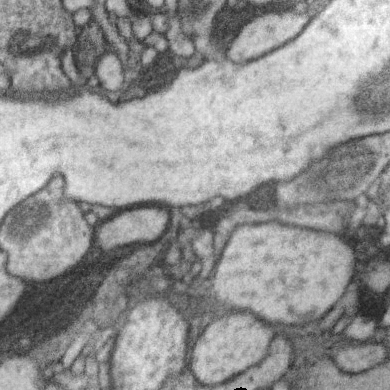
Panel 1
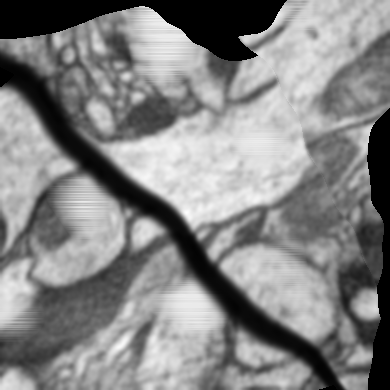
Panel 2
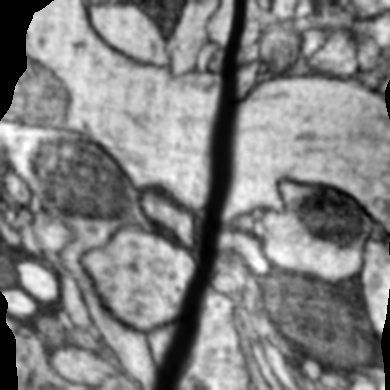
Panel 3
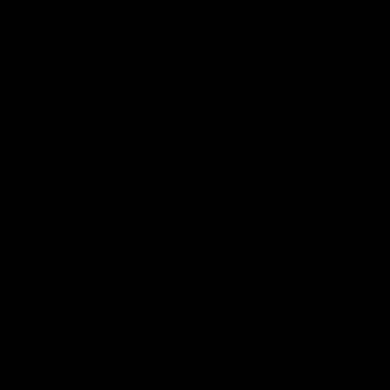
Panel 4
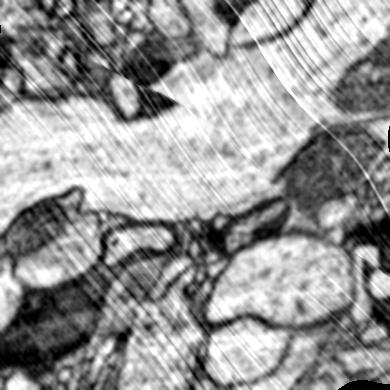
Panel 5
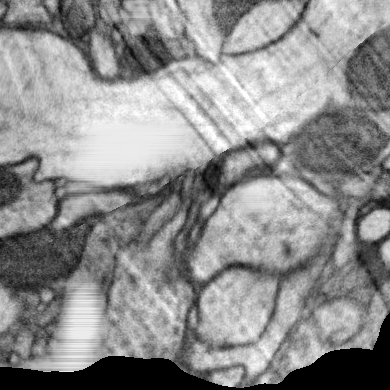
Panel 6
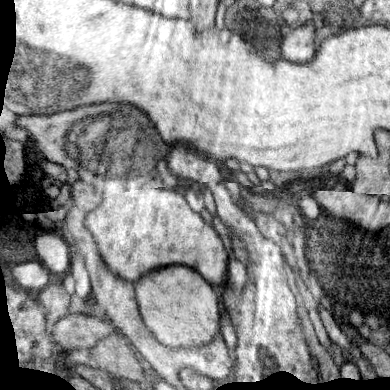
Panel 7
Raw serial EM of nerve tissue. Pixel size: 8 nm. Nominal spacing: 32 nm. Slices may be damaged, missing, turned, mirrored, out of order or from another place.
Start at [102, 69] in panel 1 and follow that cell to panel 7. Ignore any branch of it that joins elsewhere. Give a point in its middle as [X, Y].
[298, 46]

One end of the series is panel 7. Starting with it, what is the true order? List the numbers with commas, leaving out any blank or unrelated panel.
7, 3, 6, 5, 2, 1

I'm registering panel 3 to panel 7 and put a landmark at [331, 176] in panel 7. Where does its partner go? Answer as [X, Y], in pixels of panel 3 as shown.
[242, 233]

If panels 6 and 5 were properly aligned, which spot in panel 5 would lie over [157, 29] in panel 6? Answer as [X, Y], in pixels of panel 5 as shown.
[159, 31]

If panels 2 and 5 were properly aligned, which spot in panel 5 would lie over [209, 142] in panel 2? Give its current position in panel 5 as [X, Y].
[203, 92]

